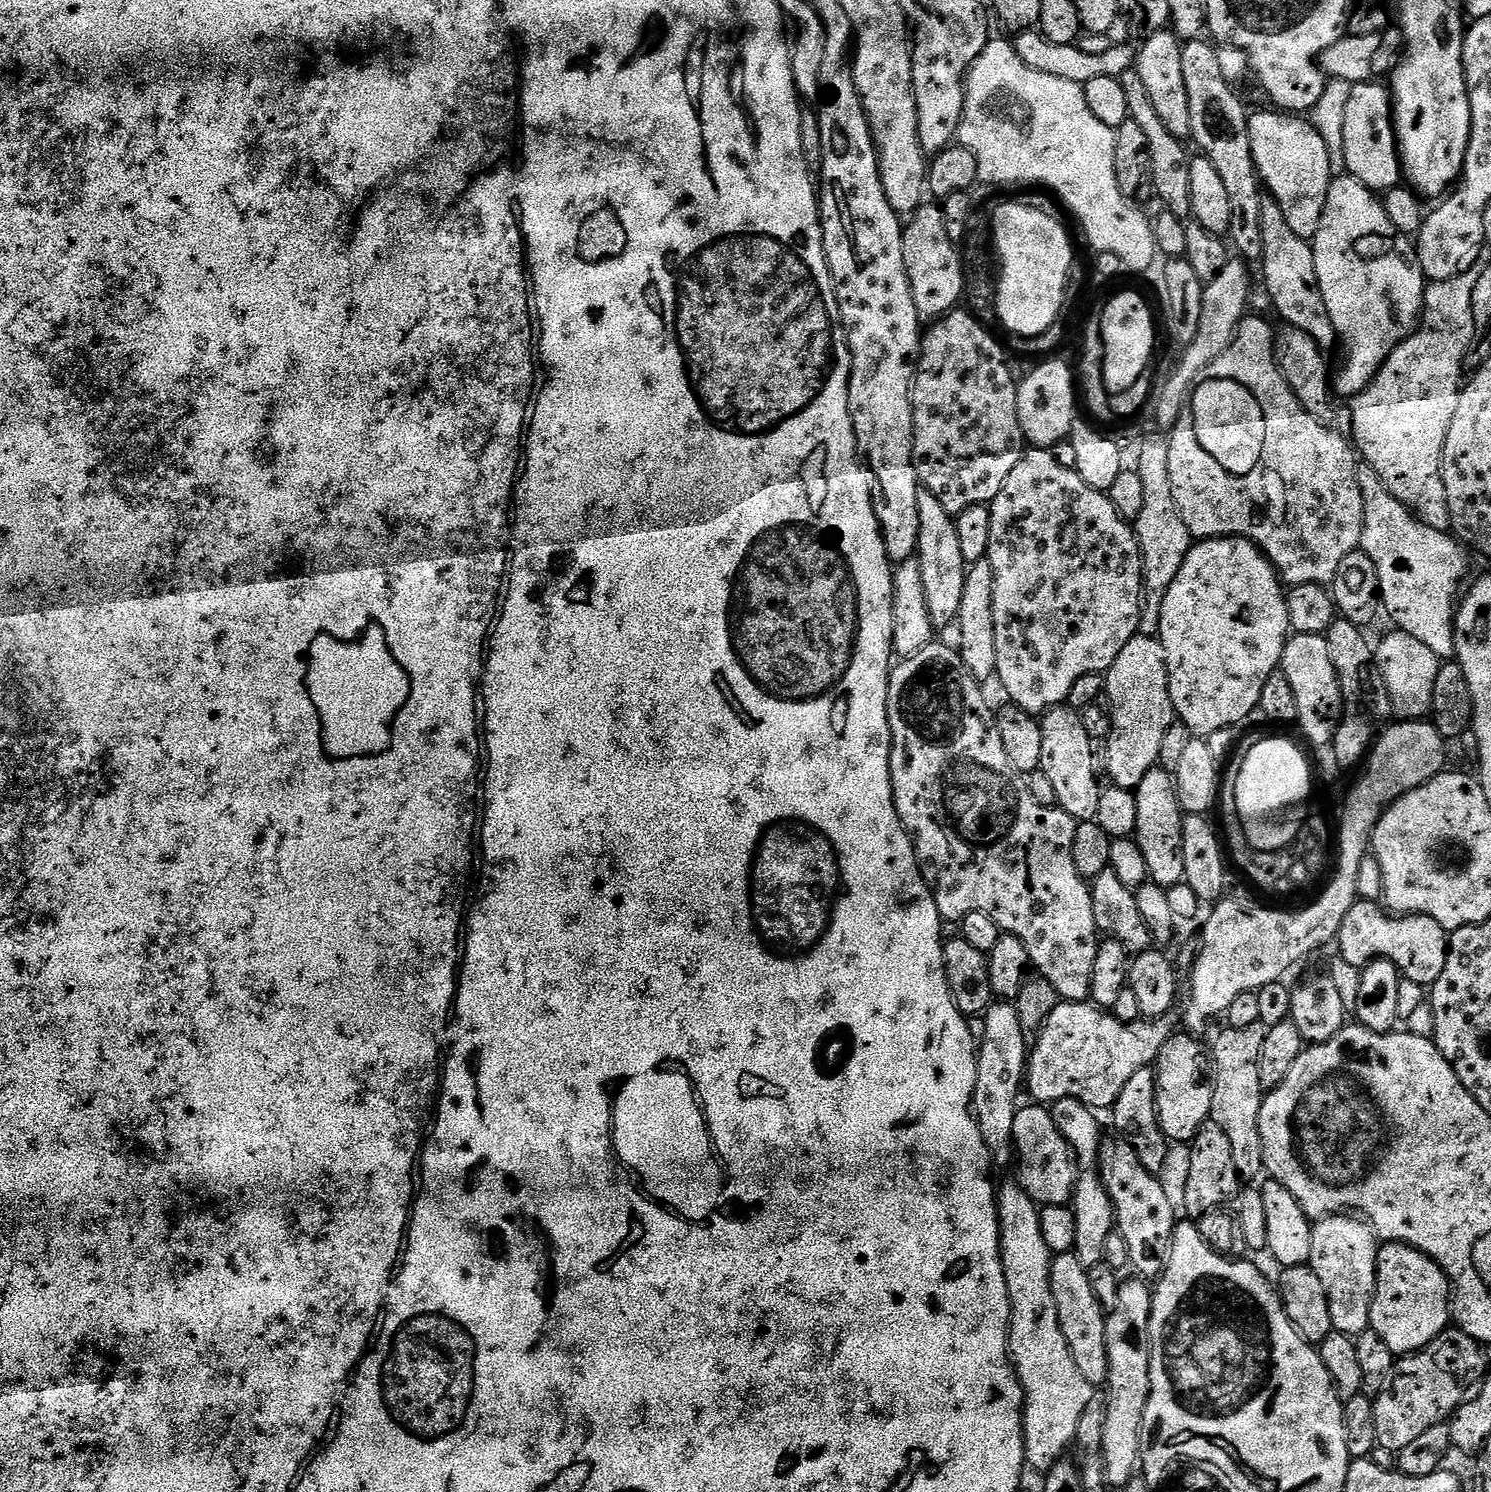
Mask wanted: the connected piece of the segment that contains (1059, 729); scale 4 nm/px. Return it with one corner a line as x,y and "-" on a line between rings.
1067,706
1049,708
1039,717
1042,730
1042,758
1039,771
1050,778
1054,786
1056,802
1066,814
1070,814
1077,822
1095,821
1098,814
1098,798
1102,791
1102,783
1096,777
1096,756
1092,753
1092,736
1084,725
1079,711

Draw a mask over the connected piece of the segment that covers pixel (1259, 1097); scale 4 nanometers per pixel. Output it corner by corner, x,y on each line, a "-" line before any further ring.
1255,1024
1244,1029
1225,1027
1224,1033
1211,1045
1214,1075
1214,1102
1212,1103
1211,1123
1217,1124
1230,1138
1230,1151
1234,1153
1234,1166
1238,1170
1241,1181
1252,1182
1259,1172
1265,1171
1262,1136
1258,1130
1258,1118
1262,1110
1262,1102
1266,1089
1258,1078
1258,1058
1262,1050
1262,1042
1266,1042
1269,1025

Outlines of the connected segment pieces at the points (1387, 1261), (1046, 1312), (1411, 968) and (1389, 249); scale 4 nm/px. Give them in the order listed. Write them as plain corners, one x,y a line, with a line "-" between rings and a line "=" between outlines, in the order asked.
1391,1242
1381,1247
1376,1263
1376,1289
1370,1310
1370,1328
1378,1334
1378,1338
1382,1338
1382,1342
1386,1342
1386,1346
1390,1346
1397,1357
1422,1352
1430,1342
1434,1342
1434,1338
1449,1331
1454,1316
1451,1309
1453,1299
1454,1293
1447,1274
1425,1252
1419,1252
1408,1244
=
1019,1183
1000,1184
998,1188
998,1199
996,1209
1000,1215
1000,1257
1004,1263
1004,1273
1006,1274
1006,1290
1010,1294
1010,1306
1012,1307
1012,1329
1008,1332
1008,1355
1012,1357
1012,1365
1016,1368
1016,1376
1020,1379
1020,1385
1024,1387
1024,1458
1029,1465
1032,1464
1041,1470
1047,1470
1055,1466
1056,1461
1065,1455
1064,1452
1073,1447
1074,1441
1081,1431
1080,1423
1083,1422
1084,1416
1089,1415
1088,1407
1094,1395
1094,1385
1086,1382
1086,1378
1082,1378
1082,1374
1078,1370
1078,1366
1074,1363
1074,1354
1070,1354
1070,1346
1066,1342
1066,1334
1062,1334
1062,1326
1058,1318
1058,1306
1054,1306
1054,1294
1050,1286
1050,1270
1052,1269
1052,1258
1054,1253
1048,1249
1048,1243
1044,1237
1042,1230
1042,1222
1040,1221
1040,1208
1036,1201
1030,1198
1030,1194
=
1357,899
1350,913
1346,914
1346,918
1343,919
1336,939
1336,946
1340,948
1340,952
1338,952
1339,959
1350,962
1350,966
1363,969
1364,965
1369,964
1372,960
1389,960
1394,962
1396,971
1400,973
1407,983
1409,980
1412,984
1431,986
1438,978
1438,974
1442,974
1442,970
1446,966
1449,939
1449,933
1445,932
1443,926
1438,922
1434,922
1428,916
1389,914
1377,901
=
1337,176
1333,179
1332,185
1328,187
1326,194
1326,206
1322,214
1322,222
1318,226
1318,234
1310,241
1314,250
1314,266
1318,270
1318,286
1322,290
1322,298
1326,302
1326,310
1330,314
1330,322
1334,326
1338,337
1339,347
1344,347
1344,361
1340,364
1340,369
1334,372
1334,392
1337,397
1345,396
1351,398
1360,392
1365,392
1372,384
1372,379
1380,373
1381,366
1390,358
1390,354
1397,346
1404,341
1407,336
1411,336
1424,306
1424,290
1426,287
1426,277
1420,268
1420,263
1416,257
1416,245
1404,233
1398,231
1394,222
1386,214
1383,203
1378,199
1377,193
1371,192
1366,185
1358,182
1358,178
1349,176

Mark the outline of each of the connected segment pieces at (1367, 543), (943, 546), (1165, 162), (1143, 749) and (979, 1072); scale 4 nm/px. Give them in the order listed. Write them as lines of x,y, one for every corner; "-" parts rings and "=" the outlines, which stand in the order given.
1361,467
1358,482
1364,499
1364,529
1360,548
1368,555
1370,562
1374,562
1374,570
1378,570
1382,608
1388,611
1389,618
1396,623
1393,625
1399,631
1418,638
1418,642
1430,646
1430,650
1434,650
1434,654
1441,658
1451,657
1454,652
1452,626
1458,607
1456,591
1459,590
1460,583
1462,588
1465,583
1464,575
1468,572
1465,549
1448,532
1439,532
1423,524
1405,504
1398,502
1398,498
1388,493
1386,486
1380,481
1378,474
1374,474
1372,468
=
921,494
918,498
918,526
916,551
922,570
922,590
926,594
926,606
933,629
940,630
947,624
957,623
956,615
962,606
966,565
962,549
958,546
956,521
931,494
=
1135,70
1119,76
1122,86
1126,90
1126,106
1128,115
1146,134
1148,147
1148,171
1150,173
1150,188
1156,191
1158,199
1164,203
1163,207
1175,216
1188,218
1192,216
1192,203
1190,202
1190,152
1184,149
1185,141
1181,137
1170,134
1166,126
1162,126
1162,118
1150,103
1150,94
1146,94
1146,86
1142,86
1142,78
1138,78
=
1137,633
1122,648
1106,673
1106,700
1112,707
1112,733
1108,736
1108,776
1117,788
1135,790
1151,768
1157,767
1162,738
1174,722
1168,689
1165,648
1157,637
=
996,1002
983,1015
984,1030
978,1040
976,1053
976,1089
972,1095
972,1111
982,1130
982,1138
992,1151
997,1169
1004,1168
1014,1160
1012,1131
1014,1118
1022,1107
1020,1092
1026,1088
1026,1071
1030,1044
1022,1030
1015,1003

